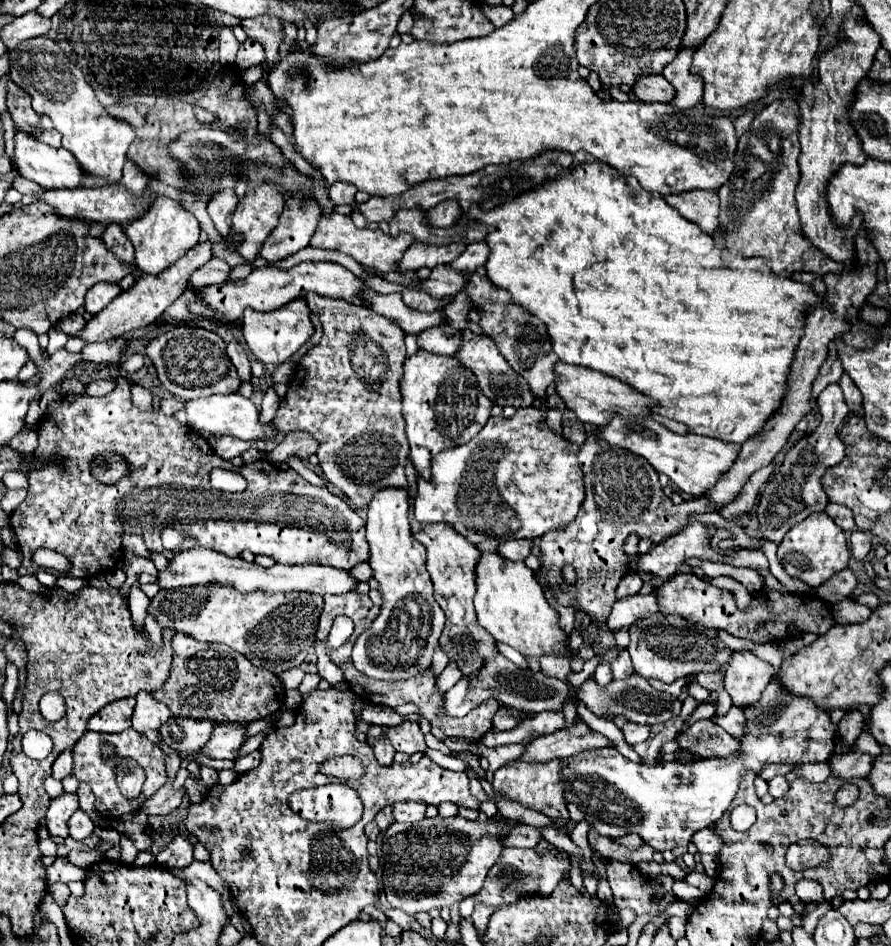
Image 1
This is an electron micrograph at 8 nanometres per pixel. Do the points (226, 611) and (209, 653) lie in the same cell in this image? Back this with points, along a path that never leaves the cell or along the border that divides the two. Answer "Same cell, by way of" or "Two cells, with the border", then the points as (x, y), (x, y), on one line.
Two cells, with the border (174, 633), (186, 634), (186, 637), (197, 639), (199, 642), (226, 644), (229, 648), (246, 656), (254, 665), (262, 668)

